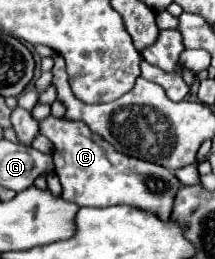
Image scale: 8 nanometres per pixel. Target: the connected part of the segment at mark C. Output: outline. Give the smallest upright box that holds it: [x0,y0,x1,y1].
[38,116,180,222]

